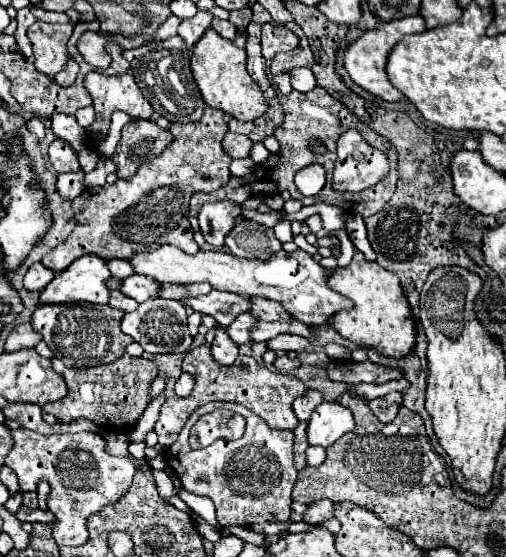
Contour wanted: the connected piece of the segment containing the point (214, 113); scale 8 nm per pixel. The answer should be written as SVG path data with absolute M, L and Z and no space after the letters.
M204 108L198 122L170 124L174 136L168 150L162 150L152 162L142 164L140 170L126 180L86 188L74 198L74 214L78 226L70 232L66 242L58 244L42 264L52 272L62 272L76 258L84 254L96 254L100 258L130 258L134 252L154 250L162 244L172 244L186 254L198 252L194 232L188 222L188 202L194 192L208 192L208 180L216 180L216 188L222 188L230 180L230 156L222 150L222 138L228 132L226 114L222 110Z

